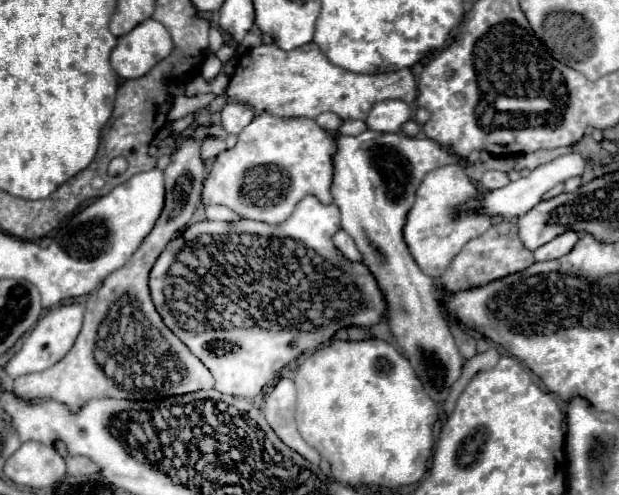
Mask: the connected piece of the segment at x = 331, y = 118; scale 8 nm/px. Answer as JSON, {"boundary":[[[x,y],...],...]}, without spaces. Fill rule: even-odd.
{"boundary":[[[322,113],[322,115],[316,117],[316,123],[322,129],[326,129],[328,133],[336,133],[340,129],[340,125],[342,125],[342,119],[336,113]]]}

